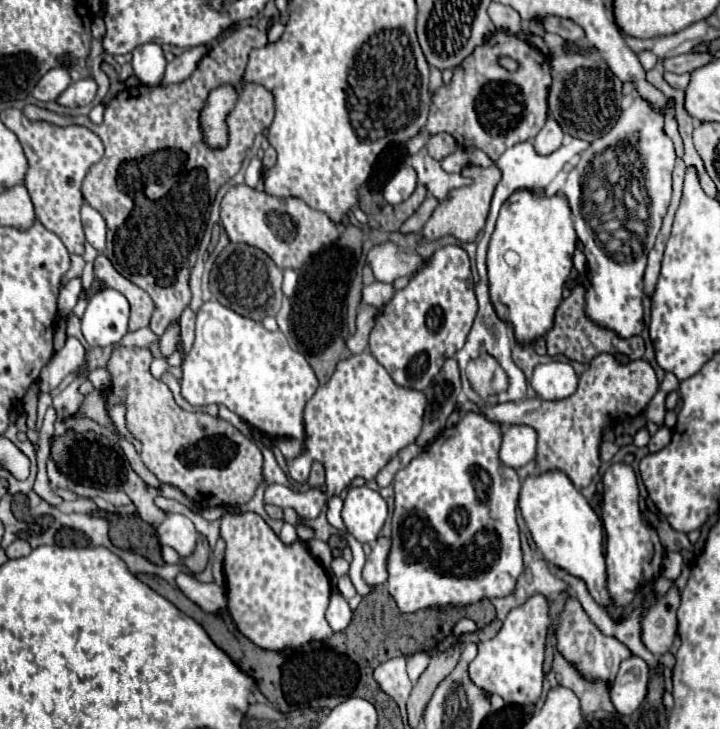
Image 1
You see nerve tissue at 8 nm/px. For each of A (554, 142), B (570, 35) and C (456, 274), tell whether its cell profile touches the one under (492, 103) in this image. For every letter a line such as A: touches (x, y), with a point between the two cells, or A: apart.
A: touches (543, 125)
B: apart
C: apart

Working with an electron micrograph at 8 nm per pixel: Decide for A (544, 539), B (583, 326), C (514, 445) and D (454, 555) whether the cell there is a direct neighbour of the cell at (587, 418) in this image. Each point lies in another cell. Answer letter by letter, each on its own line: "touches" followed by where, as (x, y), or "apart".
A: touches (564, 473)
B: touches (601, 353)
C: touches (530, 427)
D: touches (491, 419)

